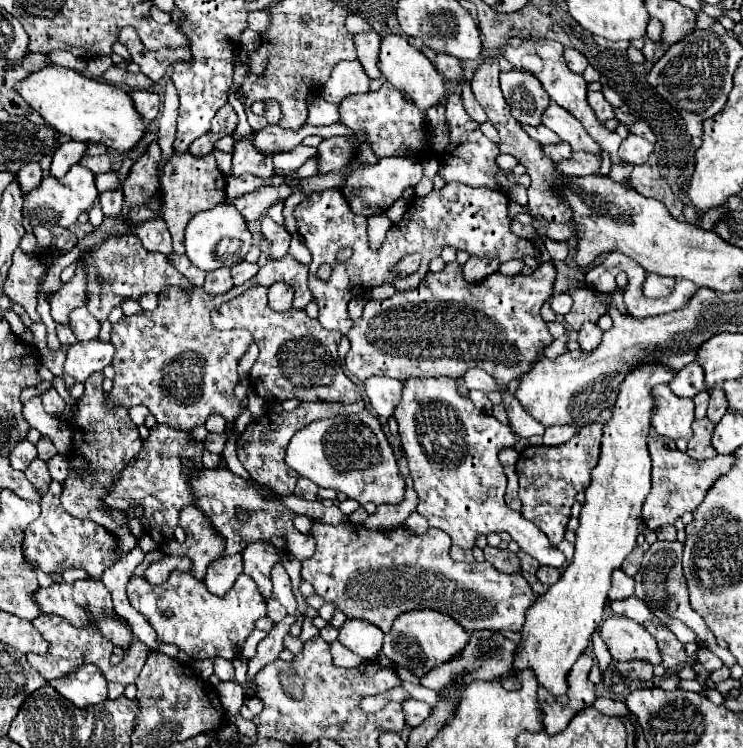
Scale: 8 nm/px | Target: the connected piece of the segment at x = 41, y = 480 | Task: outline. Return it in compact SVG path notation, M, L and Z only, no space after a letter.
M34 459L32 463L30 463L30 467L26 469L26 477L28 477L28 481L38 489L38 495L42 497L42 495L46 495L46 491L48 491L48 485L50 485L50 475L48 475L48 465L44 463L44 461L40 461L40 459Z

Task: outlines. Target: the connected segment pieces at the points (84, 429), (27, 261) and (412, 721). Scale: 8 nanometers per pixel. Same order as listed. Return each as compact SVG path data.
M96 371L90 375L84 383L84 395L78 399L76 413L70 419L70 431L72 431L72 455L82 455L88 465L90 473L86 475L68 475L64 481L64 491L60 497L62 507L82 521L94 521L100 527L108 529L118 539L118 553L124 555L136 547L136 537L126 531L126 527L118 527L108 515L106 505L102 497L106 495L108 487L118 479L120 471L138 455L142 449L142 439L138 435L138 427L132 423L126 407L112 407L108 409L104 403L104 389L102 389L102 371Z
M22 249L14 251L14 261L8 271L8 279L4 283L4 293L16 303L26 309L32 321L40 321L36 311L38 303L38 279L44 273L42 257L28 257Z
M408 699L402 703L402 709L404 709L404 717L406 717L406 723L410 727L418 727L426 717L430 717L430 711L432 707L424 701L416 701L416 699Z

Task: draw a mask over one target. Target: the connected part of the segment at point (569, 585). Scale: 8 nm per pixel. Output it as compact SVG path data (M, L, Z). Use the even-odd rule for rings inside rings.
M644 363L634 367L618 387L612 419L604 425L600 459L592 471L592 483L586 489L580 527L576 529L574 561L564 569L558 583L526 611L522 641L516 647L512 669L508 675L500 677L506 689L518 689L520 671L530 669L540 687L556 697L566 695L566 677L578 657L586 653L592 633L600 627L612 571L622 565L636 545L638 525L642 523L640 509L650 491L650 455L646 439L650 433L650 415L654 411L652 389L654 385L668 385L674 375L676 371L662 363Z

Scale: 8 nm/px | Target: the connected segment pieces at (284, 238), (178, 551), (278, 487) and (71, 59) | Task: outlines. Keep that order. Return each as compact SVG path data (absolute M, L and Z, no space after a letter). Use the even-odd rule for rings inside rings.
M268 215L262 219L262 235L270 241L270 257L274 259L280 259L288 253L288 247L290 247L290 233L278 225L276 221L272 221Z
M184 507L180 511L180 527L186 531L186 541L182 545L172 541L172 547L162 547L162 551L174 557L188 557L192 561L190 573L202 581L208 565L222 555L224 539L214 533L202 511L194 507Z
M356 401L356 403L350 403L350 405L342 405L342 403L300 403L298 409L294 411L282 411L280 415L276 413L270 413L270 419L268 417L262 417L254 423L250 423L246 427L246 431L240 435L238 439L238 459L240 463L246 467L248 475L252 479L256 479L260 485L266 485L270 487L274 493L278 493L280 497L286 497L286 495L292 495L294 491L294 485L298 481L298 473L296 471L290 471L288 465L284 463L284 455L286 455L286 447L292 439L292 435L310 425L312 421L318 421L318 419L326 419L326 417L334 417L334 415L350 415L350 413L358 413L364 409L364 401Z
M52 51L52 53L48 53L50 57L52 57L52 61L56 63L56 65L62 65L62 67L68 67L68 69L78 69L80 73L84 73L86 71L86 61L84 59L78 59L76 55L72 55L72 53L66 53L66 51Z

